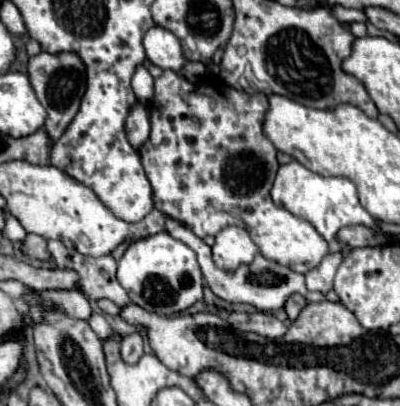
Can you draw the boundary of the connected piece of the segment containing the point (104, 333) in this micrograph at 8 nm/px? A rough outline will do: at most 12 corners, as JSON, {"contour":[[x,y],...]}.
{"contour":[[100,311],[88,319],[92,331],[102,339],[114,339],[116,333]]}

